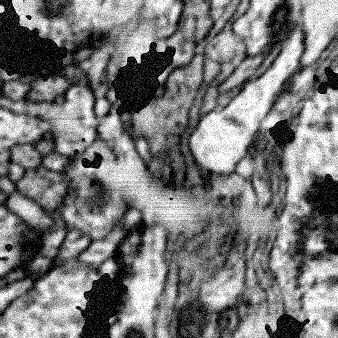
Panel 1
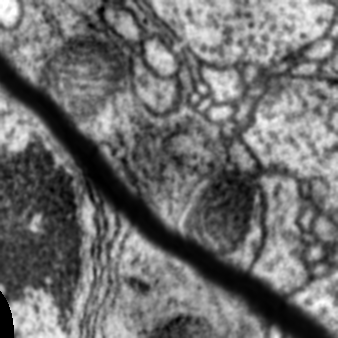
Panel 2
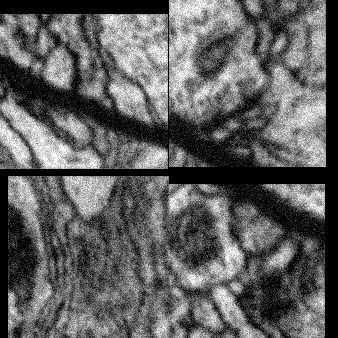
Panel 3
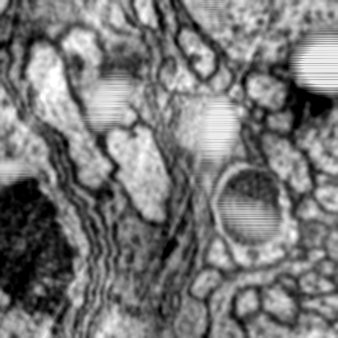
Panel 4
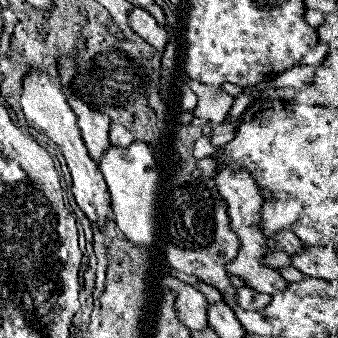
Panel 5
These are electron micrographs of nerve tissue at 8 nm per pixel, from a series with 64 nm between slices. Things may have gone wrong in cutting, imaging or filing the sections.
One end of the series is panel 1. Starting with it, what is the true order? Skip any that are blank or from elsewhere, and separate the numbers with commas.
1, 3, 4, 5, 2

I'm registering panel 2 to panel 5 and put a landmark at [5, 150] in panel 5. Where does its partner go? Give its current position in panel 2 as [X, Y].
[17, 119]

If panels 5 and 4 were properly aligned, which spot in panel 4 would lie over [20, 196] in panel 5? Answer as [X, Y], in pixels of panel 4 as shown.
[16, 193]

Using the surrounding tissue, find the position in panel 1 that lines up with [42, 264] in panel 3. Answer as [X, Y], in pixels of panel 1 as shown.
[277, 234]

